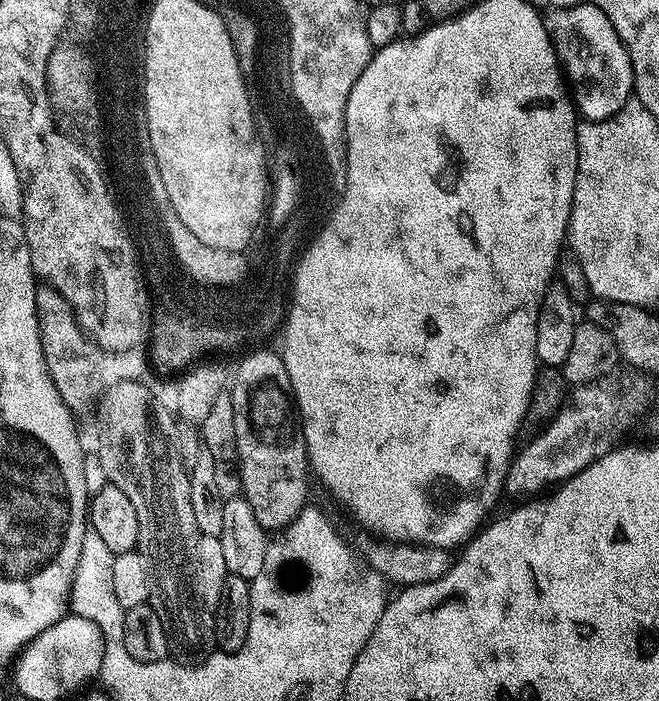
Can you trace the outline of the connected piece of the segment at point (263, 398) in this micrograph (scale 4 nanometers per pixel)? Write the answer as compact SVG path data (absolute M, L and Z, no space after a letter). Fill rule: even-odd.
M252 351L248 363L240 363L241 370L236 375L234 406L234 434L236 435L236 454L240 466L240 487L243 499L248 501L254 518L265 530L283 530L296 519L296 516L309 503L309 480L304 477L304 448L300 448L300 427L292 420L292 404L288 404L288 371L284 358L268 352Z

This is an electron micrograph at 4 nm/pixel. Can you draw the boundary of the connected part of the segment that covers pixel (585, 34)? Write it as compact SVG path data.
M577 2L569 8L551 9L544 16L544 25L574 93L577 113L588 122L618 115L633 95L634 81L628 47L618 38L610 18L591 2Z

